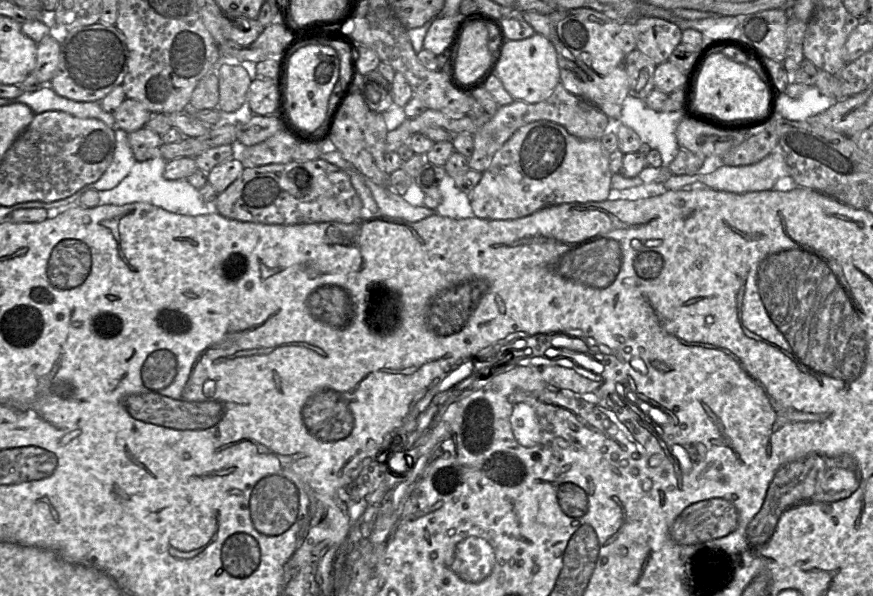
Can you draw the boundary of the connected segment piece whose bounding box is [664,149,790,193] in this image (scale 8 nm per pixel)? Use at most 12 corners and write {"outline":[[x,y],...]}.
{"outline":[[779,149],[759,162],[711,173],[672,175],[667,190],[773,190],[790,176]]}

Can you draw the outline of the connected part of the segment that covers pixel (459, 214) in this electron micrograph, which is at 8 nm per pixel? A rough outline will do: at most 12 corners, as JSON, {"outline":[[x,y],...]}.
{"outline":[[447,174],[438,187],[442,200],[434,214],[471,218],[469,195]]}

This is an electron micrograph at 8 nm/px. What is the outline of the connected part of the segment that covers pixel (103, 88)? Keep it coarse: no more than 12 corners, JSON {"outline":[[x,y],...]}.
{"outline":[[97,22],[65,32],[48,84],[100,102],[128,70],[125,36]]}

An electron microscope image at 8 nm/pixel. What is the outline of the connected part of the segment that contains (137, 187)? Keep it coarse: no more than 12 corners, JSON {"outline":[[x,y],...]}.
{"outline":[[136,161],[99,205],[149,203],[172,213],[218,213],[185,178],[167,180],[168,161]]}

